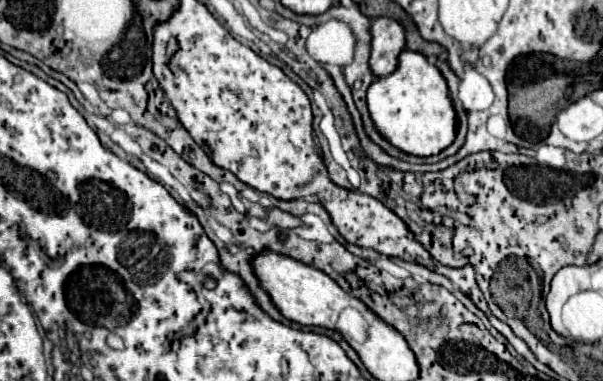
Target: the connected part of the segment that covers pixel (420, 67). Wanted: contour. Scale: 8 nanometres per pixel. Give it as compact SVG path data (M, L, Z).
M404 49L394 73L380 77L368 89L368 111L376 129L398 149L428 157L438 155L456 139L456 109L444 75L422 53Z

